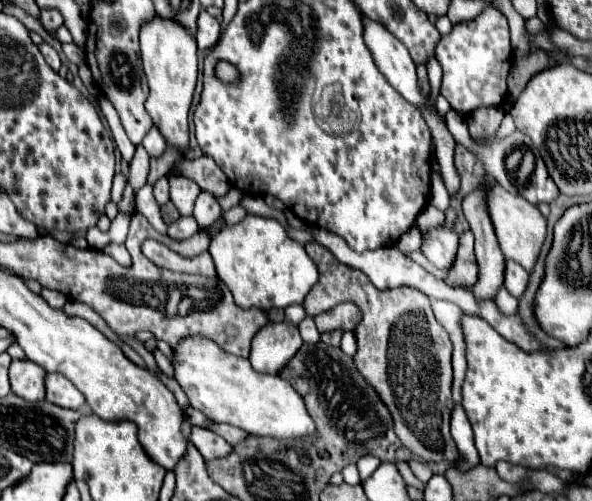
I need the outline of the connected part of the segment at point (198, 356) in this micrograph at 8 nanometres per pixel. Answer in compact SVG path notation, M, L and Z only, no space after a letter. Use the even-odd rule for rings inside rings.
M188 337L174 349L176 381L190 399L190 405L202 411L210 421L230 423L258 437L304 439L316 435L316 423L310 417L304 397L280 375L252 369L246 357L228 355L206 337Z

